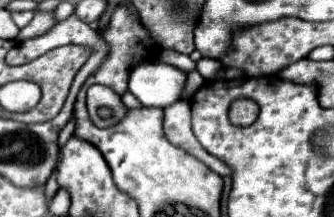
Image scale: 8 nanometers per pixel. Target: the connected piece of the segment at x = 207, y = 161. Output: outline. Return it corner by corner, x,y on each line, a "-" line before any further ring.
176,101
174,105
164,109
164,133
172,145
182,147
186,153
194,155
206,167
216,171
220,177
226,177
232,173
232,169
224,161
210,155
200,145
200,141
194,137
194,133
190,129
190,103
188,101

